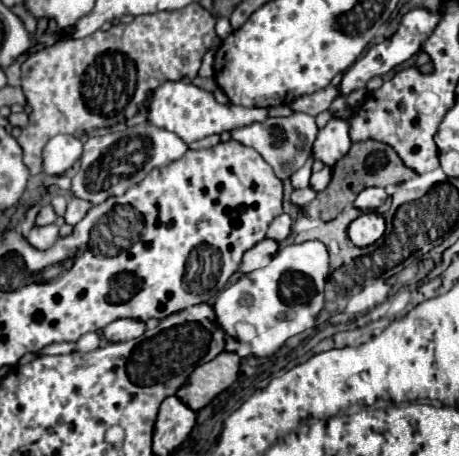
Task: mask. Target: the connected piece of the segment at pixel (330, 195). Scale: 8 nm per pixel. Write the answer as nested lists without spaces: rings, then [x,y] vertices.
[[[373,139],[363,143],[353,143],[349,153],[335,163],[331,183],[327,185],[327,189],[317,193],[317,197],[309,205],[309,211],[311,215],[327,221],[327,219],[333,219],[337,213],[341,213],[345,207],[353,205],[357,193],[361,193],[365,187],[387,187],[387,185],[409,181],[413,177],[415,177],[415,171],[407,169],[401,163],[399,155],[393,151],[393,147],[389,147],[387,143],[373,141]]]

